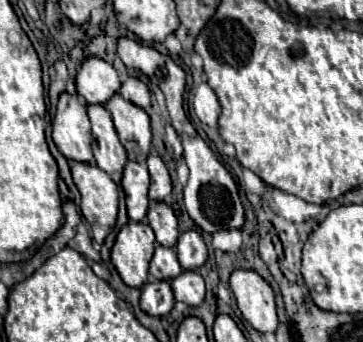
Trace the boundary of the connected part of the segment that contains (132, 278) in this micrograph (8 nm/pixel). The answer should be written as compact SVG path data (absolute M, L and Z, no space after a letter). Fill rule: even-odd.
M146 223L124 225L112 247L112 263L128 287L140 289L148 281L148 263L154 255L154 231Z

